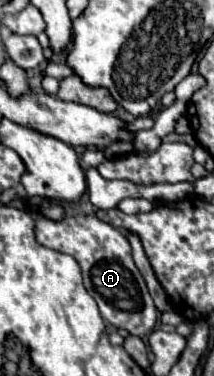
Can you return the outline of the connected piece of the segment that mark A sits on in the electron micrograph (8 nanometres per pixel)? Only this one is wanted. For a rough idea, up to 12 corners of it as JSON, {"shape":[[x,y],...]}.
{"shape":[[96,216],[40,218],[36,240],[76,258],[108,324],[154,330],[158,310],[126,234]]}

